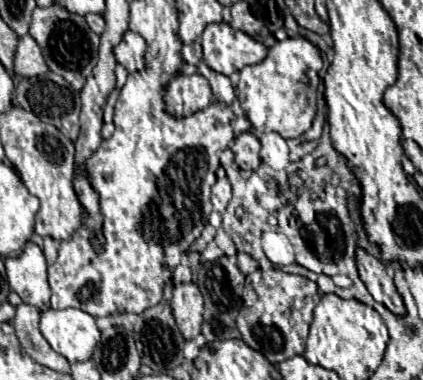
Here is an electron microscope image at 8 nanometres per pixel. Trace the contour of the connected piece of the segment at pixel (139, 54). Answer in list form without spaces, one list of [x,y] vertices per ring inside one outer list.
[[[128,30],[122,38],[122,42],[116,46],[114,56],[116,56],[116,62],[120,62],[128,72],[138,72],[148,66],[146,50],[148,50],[148,46],[146,46],[144,38],[140,38],[140,34],[132,34]]]

